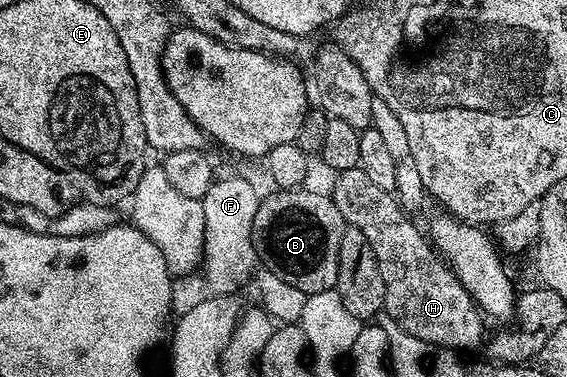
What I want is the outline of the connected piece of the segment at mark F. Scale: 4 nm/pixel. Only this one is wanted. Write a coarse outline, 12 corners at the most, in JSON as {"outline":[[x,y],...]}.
{"outline":[[221,178],[201,199],[205,252],[172,279],[174,315],[236,295],[259,266],[261,198]]}

